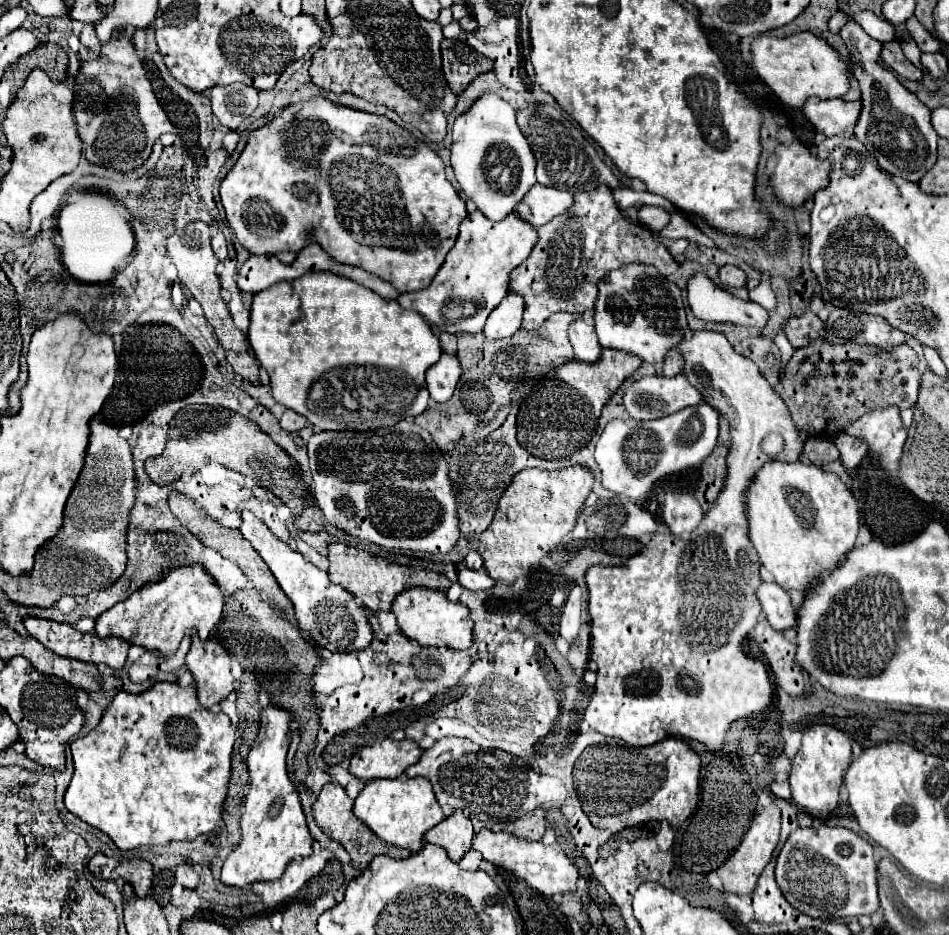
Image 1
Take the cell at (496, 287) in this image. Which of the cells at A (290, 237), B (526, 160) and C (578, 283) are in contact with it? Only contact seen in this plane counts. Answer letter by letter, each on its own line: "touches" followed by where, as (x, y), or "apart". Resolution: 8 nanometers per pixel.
A: touches (442, 263)
B: touches (492, 219)
C: touches (522, 261)

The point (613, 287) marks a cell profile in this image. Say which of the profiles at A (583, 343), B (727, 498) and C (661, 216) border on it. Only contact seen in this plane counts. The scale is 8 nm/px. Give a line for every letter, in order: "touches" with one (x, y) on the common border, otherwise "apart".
A: touches (597, 337)
B: touches (681, 340)
C: apart

